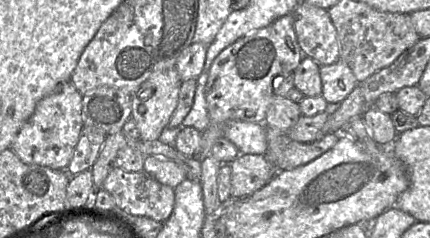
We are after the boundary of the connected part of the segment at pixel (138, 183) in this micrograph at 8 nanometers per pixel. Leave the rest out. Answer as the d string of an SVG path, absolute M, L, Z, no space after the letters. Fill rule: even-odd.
M114 167L104 180L102 188L111 194L117 208L126 214L144 216L158 222L165 222L172 214L175 206L175 188L158 182L144 170L127 172Z

